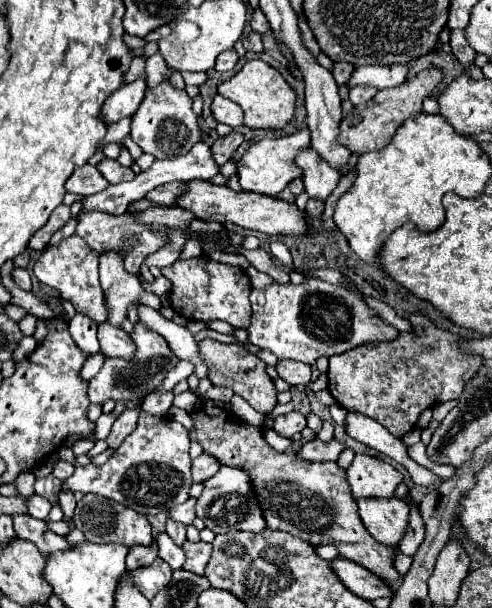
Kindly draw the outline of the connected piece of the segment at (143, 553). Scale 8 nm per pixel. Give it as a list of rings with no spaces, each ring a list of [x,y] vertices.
[[[155,542],[151,546],[131,546],[127,556],[127,570],[133,572],[137,568],[149,566],[157,558],[157,546]]]

